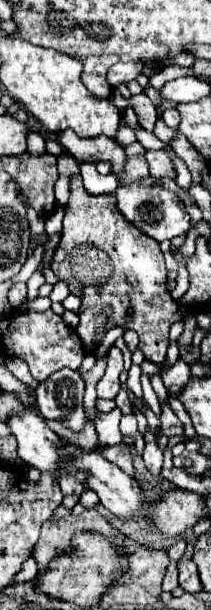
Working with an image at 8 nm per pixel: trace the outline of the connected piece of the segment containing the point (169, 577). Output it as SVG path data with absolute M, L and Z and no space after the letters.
M170 560L163 578L163 590L165 590L165 592L171 592L171 590L177 588L177 586L179 586L179 582L177 582L177 564Z

